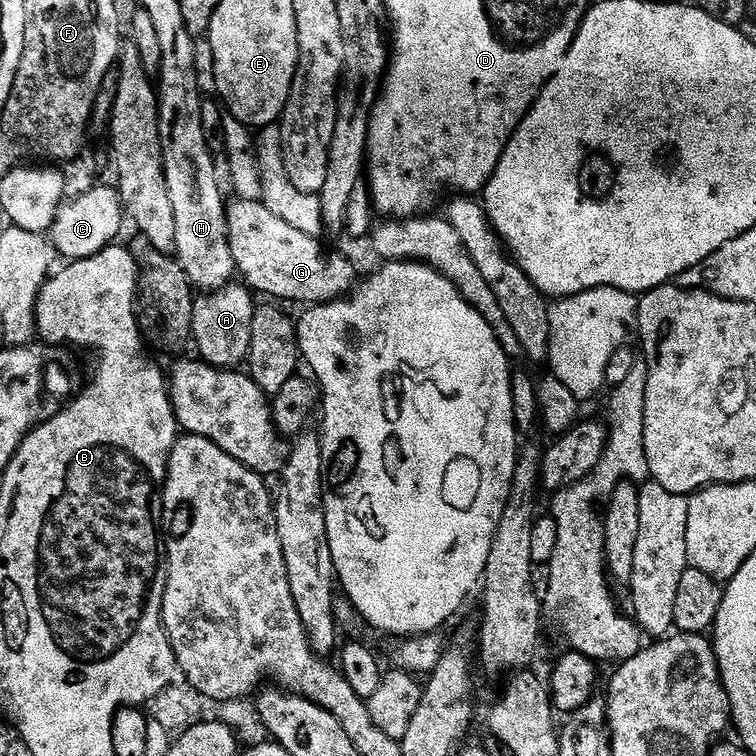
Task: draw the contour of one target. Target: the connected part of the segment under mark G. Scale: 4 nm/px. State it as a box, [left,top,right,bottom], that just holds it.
[227,199,358,306]

